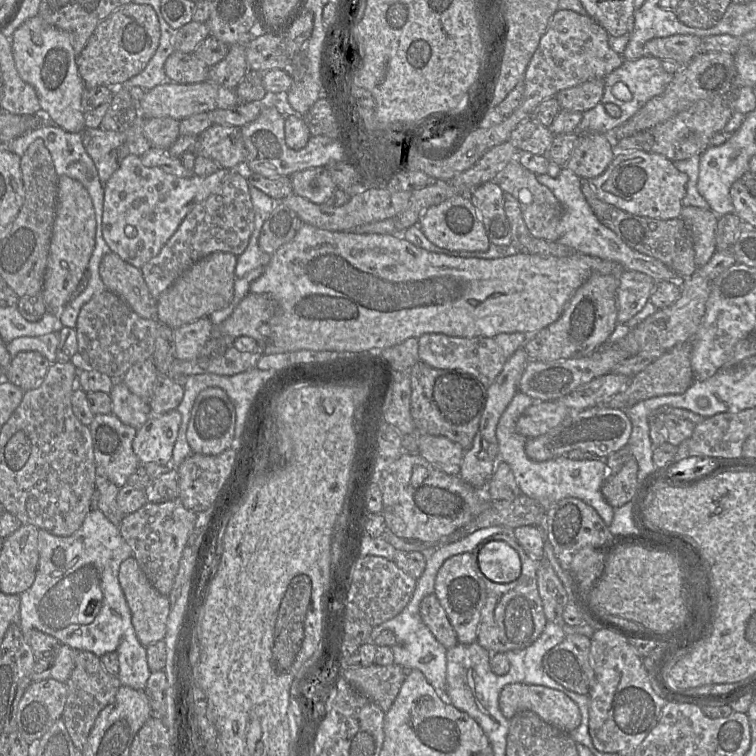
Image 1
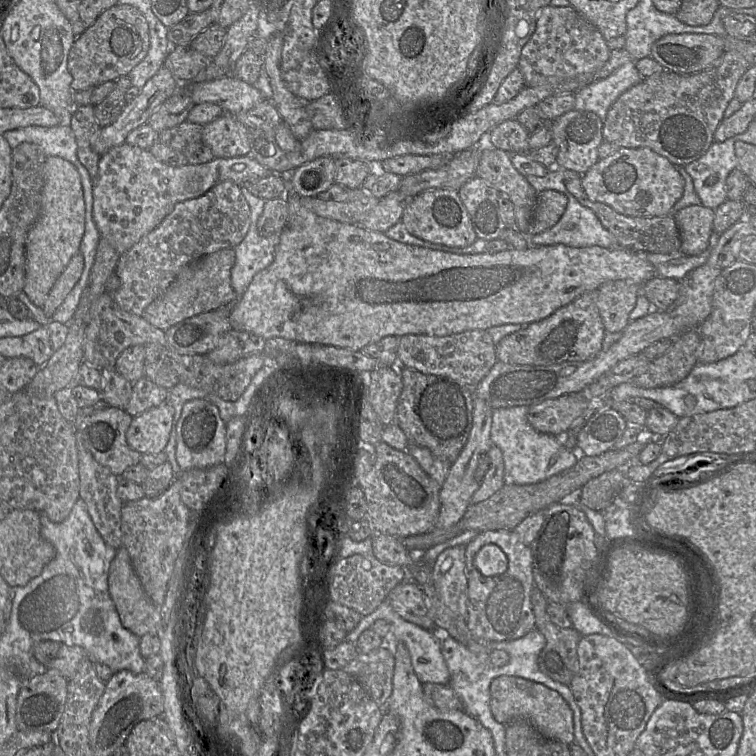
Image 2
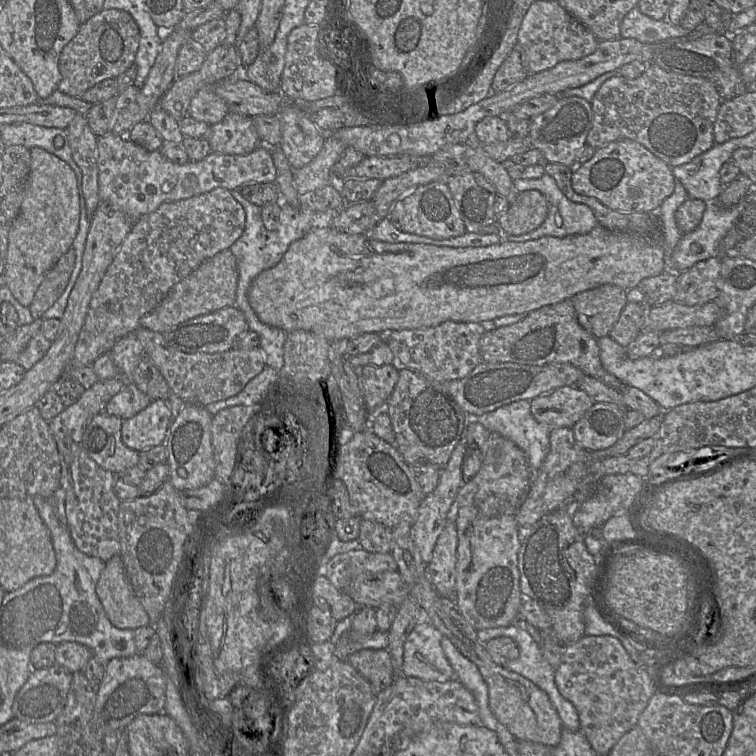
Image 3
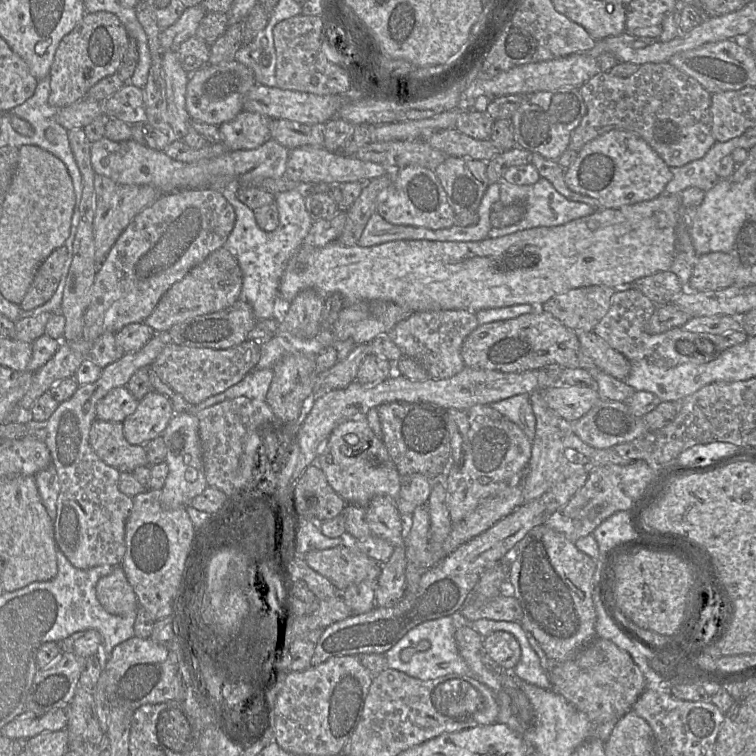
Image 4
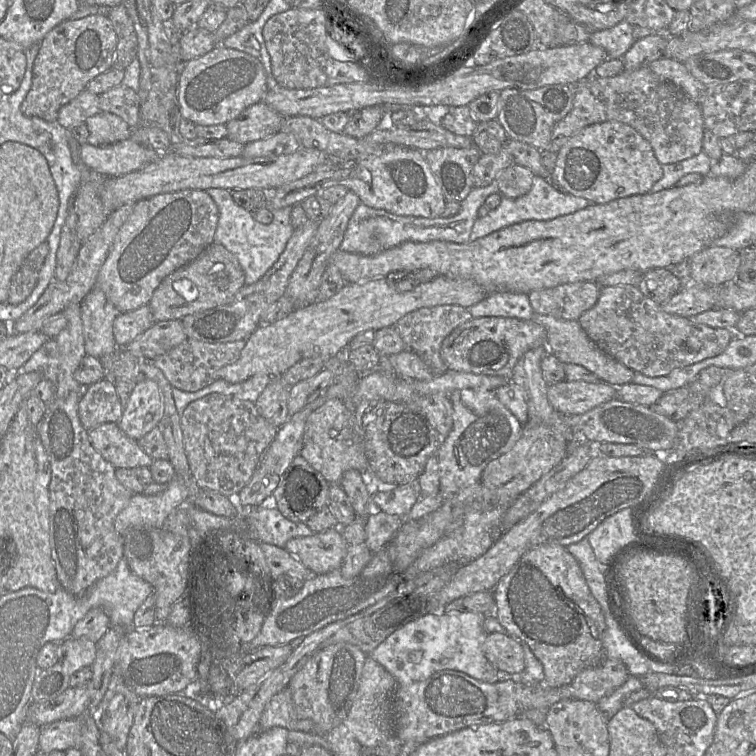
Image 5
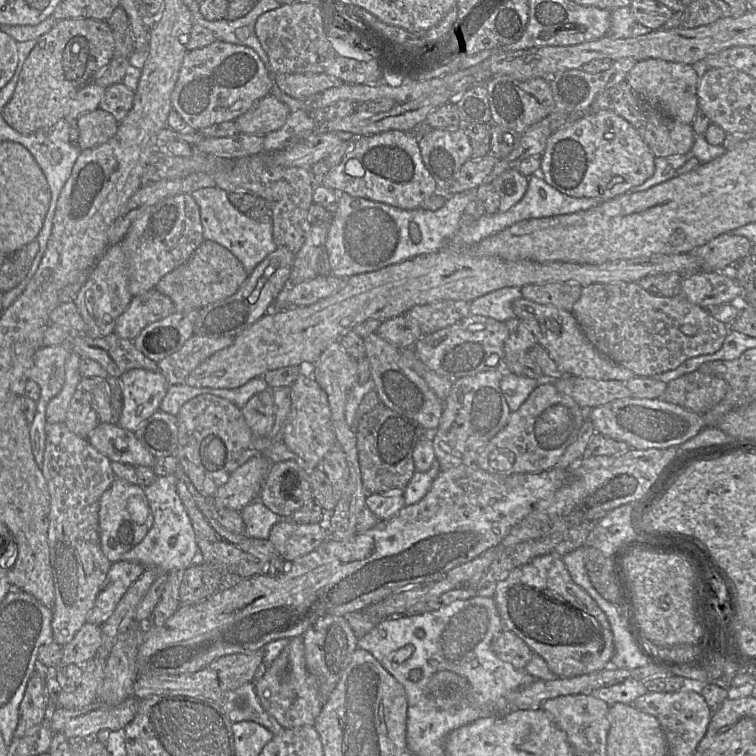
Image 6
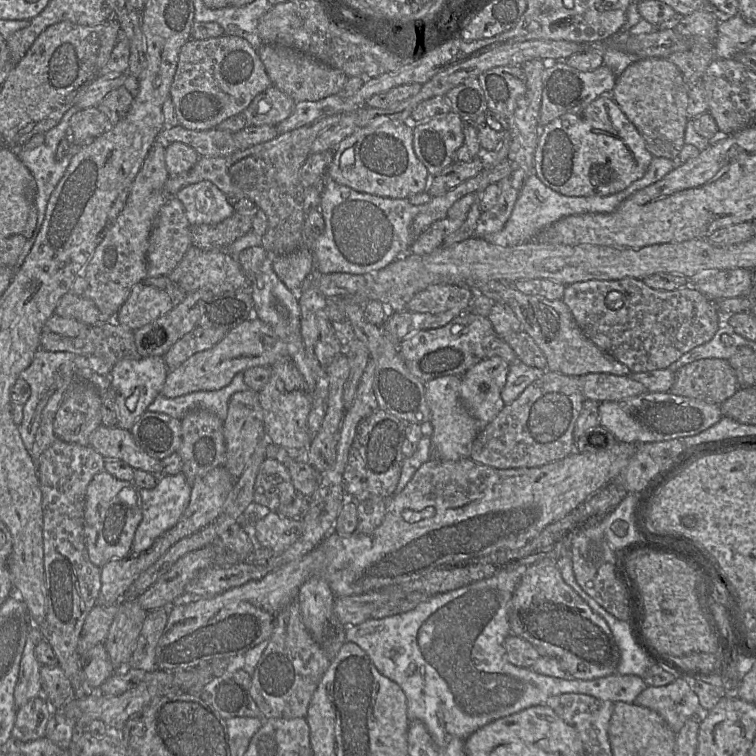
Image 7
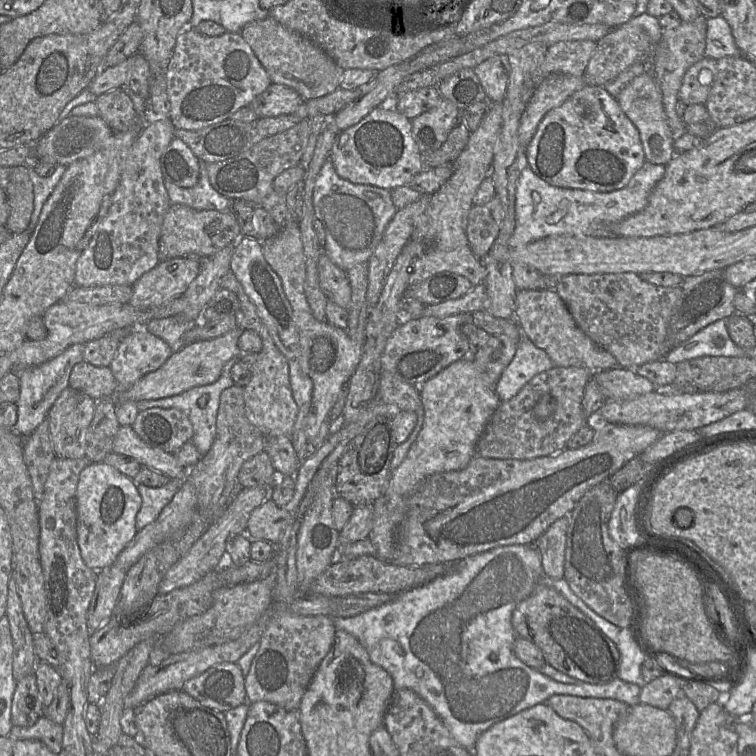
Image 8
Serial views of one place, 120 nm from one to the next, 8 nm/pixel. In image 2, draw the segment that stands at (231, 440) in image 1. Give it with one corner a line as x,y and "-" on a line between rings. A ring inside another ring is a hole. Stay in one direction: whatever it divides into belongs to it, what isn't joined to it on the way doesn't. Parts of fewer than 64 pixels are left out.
203,399
186,402
177,422
176,441
176,460
183,471
210,468
224,463
226,422
220,417
217,406

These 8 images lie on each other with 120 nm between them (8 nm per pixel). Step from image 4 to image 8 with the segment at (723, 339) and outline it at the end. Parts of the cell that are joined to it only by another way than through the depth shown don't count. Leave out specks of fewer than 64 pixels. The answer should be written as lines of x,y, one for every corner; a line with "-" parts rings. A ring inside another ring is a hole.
633,272
615,274
571,274
562,276
555,288
579,328
597,345
611,353
620,367
635,369
645,363
663,359
669,352
669,324
680,306
680,286
662,287
643,281

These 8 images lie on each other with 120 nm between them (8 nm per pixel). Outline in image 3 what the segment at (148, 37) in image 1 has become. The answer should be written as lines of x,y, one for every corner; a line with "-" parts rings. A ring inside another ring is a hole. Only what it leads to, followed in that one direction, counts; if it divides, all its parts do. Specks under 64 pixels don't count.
103,9
81,24
74,38
62,49
58,62
61,80
57,90
80,97
97,83
105,79
116,79
134,63
139,39
139,27
128,12

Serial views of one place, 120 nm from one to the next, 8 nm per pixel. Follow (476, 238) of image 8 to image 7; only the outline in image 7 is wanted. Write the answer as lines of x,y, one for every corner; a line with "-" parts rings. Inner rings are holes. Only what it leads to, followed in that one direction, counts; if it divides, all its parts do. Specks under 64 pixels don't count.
505,177
497,184
499,185
499,196
496,204
491,209
482,212
477,222
475,236
479,238
503,229
519,196
520,191
511,185
510,178

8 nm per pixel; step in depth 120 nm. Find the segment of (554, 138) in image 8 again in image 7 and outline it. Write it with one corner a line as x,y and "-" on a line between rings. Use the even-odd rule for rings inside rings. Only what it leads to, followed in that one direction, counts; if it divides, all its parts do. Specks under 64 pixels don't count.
601,95
584,108
542,127
534,173
546,186
566,196
608,196
642,178
653,158
643,137
611,95

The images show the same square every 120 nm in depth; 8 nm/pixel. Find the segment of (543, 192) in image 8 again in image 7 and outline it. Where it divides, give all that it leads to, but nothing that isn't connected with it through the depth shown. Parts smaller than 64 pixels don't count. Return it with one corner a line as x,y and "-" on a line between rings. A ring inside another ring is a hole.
654,157
642,178
634,181
623,191
608,196
566,196
546,186
535,173
532,173
520,190
511,216
503,229
487,235
483,239
500,246
515,246
527,242
537,242
537,236
542,230
564,217
588,213
613,212
631,195
661,180
676,167
676,164
677,160

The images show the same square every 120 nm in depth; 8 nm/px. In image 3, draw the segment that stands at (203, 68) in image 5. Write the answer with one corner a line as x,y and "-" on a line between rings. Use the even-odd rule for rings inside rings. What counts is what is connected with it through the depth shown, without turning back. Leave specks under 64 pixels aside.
214,86
201,88
191,99
188,116
209,125
220,122
229,113
226,103
216,95

